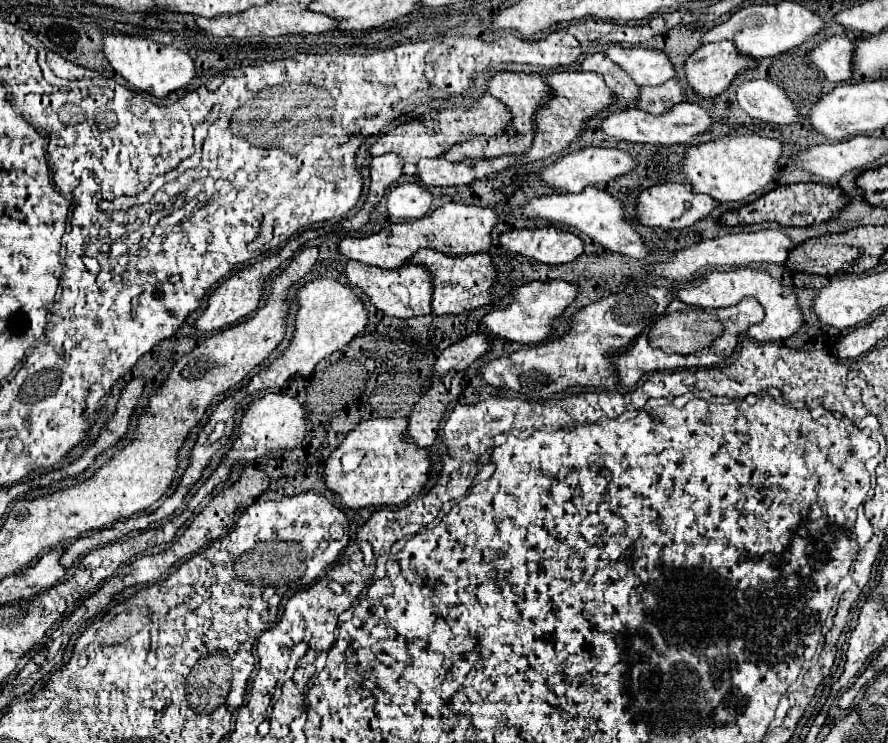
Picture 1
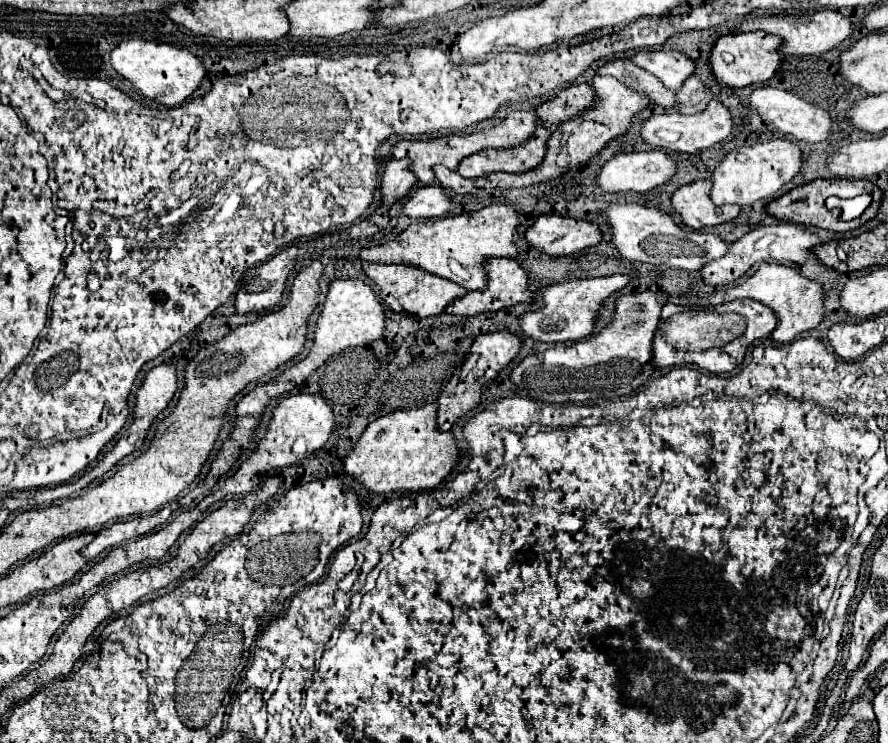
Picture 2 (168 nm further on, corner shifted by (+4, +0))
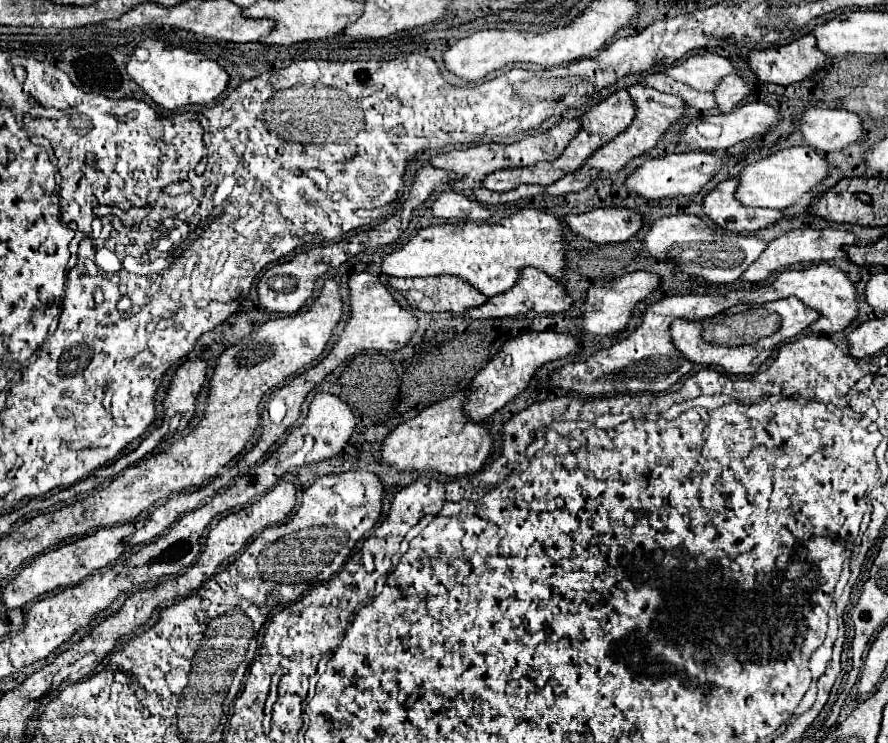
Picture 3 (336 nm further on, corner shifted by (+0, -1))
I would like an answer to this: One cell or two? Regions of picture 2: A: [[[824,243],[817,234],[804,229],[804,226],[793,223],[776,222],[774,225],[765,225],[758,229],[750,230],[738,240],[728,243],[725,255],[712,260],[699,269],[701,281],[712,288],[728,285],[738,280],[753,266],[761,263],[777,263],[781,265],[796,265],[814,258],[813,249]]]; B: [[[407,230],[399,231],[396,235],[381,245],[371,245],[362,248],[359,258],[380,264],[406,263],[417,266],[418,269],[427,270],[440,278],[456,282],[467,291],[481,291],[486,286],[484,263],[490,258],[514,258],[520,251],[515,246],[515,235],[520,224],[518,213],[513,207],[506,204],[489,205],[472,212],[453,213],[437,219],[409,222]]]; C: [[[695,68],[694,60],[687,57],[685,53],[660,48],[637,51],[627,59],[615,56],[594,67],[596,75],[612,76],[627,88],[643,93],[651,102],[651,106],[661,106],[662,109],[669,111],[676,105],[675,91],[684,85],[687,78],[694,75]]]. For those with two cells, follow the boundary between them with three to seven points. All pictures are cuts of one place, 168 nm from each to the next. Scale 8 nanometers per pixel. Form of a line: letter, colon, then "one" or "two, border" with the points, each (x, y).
A: one
B: one
C: two, border (627, 59), (654, 75), (666, 87), (674, 91)

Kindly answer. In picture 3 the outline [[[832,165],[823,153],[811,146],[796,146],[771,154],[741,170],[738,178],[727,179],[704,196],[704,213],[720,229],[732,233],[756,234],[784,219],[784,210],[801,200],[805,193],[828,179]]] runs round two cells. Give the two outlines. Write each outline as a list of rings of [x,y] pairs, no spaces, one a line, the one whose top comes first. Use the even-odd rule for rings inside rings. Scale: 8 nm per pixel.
[[[811,146],[790,147],[744,167],[739,176],[740,183],[735,197],[747,207],[786,210],[796,205],[805,193],[809,193],[824,179],[828,179],[831,166],[827,159],[824,159],[823,153]]]
[[[732,178],[719,183],[716,188],[704,196],[702,208],[704,213],[720,229],[732,233],[756,234],[760,229],[772,227],[784,219],[784,210],[774,210],[770,208],[752,208],[742,205],[735,197],[740,178]]]

